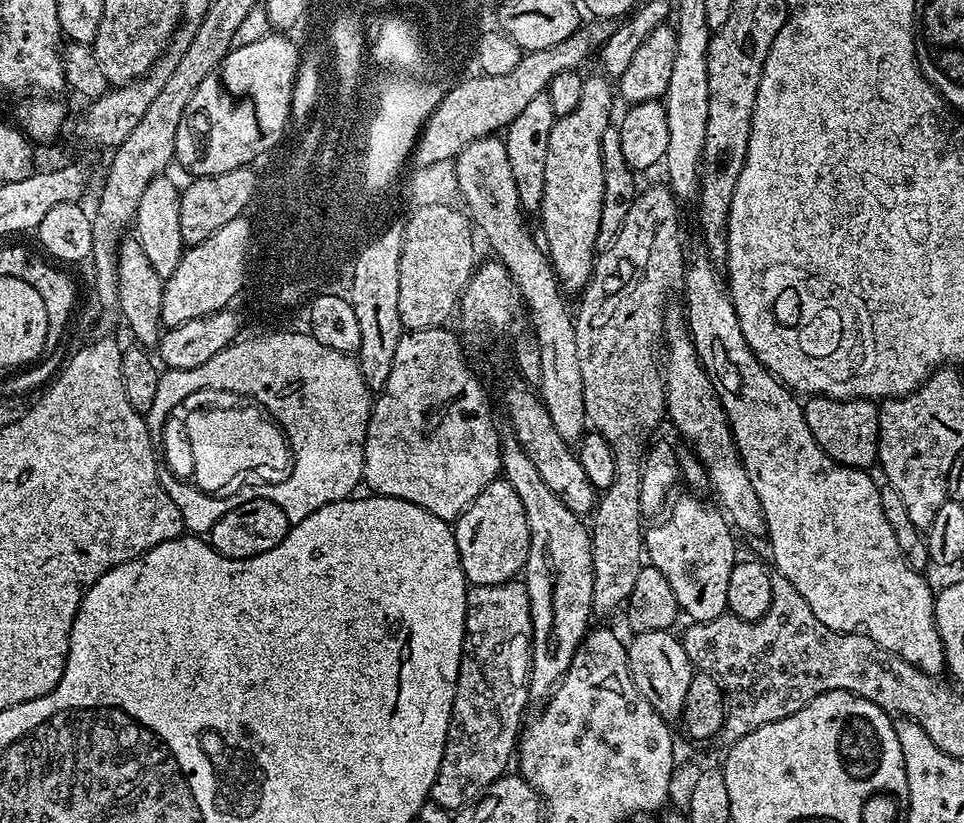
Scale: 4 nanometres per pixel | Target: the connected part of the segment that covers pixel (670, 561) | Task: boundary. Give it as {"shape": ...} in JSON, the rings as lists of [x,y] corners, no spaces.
{"shape":[[[677,495],[663,519],[656,522],[661,524],[645,531],[644,551],[647,563],[662,570],[666,582],[670,582],[670,590],[678,602],[680,612],[688,615],[689,621],[707,626],[709,622],[720,620],[728,612],[726,589],[730,583],[730,570],[737,562],[738,553],[736,540],[732,537],[734,529],[719,507],[699,500],[696,497],[699,495],[688,495],[692,496]]]}

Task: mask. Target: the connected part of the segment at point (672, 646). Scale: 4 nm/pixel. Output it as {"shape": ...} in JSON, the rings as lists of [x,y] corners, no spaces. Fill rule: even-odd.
{"shape":[[[671,631],[638,632],[627,641],[628,665],[630,678],[634,678],[634,686],[654,706],[654,710],[664,720],[676,722],[680,719],[680,711],[686,702],[686,690],[690,687],[690,678],[694,665],[688,659],[683,643],[672,637]]]}

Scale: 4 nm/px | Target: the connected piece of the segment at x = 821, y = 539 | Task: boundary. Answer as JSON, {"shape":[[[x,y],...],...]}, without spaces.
{"shape":[[[707,255],[704,256],[696,256],[693,260],[691,257],[690,263],[685,267],[684,286],[682,289],[684,310],[682,312],[686,317],[688,333],[692,337],[696,356],[700,359],[704,372],[712,380],[714,390],[724,407],[728,425],[732,428],[732,437],[736,439],[736,449],[744,459],[746,475],[750,478],[750,486],[754,486],[754,494],[758,494],[758,502],[762,502],[762,514],[766,518],[766,526],[768,527],[766,543],[772,547],[773,561],[771,560],[771,563],[774,565],[775,571],[781,572],[790,582],[790,586],[794,586],[794,590],[798,590],[798,594],[802,594],[802,598],[806,598],[806,606],[810,606],[810,610],[814,610],[814,618],[818,618],[818,622],[822,622],[830,630],[835,632],[859,632],[870,637],[875,644],[882,646],[893,656],[900,656],[918,670],[922,670],[931,676],[939,677],[941,675],[940,671],[943,673],[946,665],[944,663],[944,647],[940,641],[940,635],[936,629],[936,619],[934,618],[934,606],[936,605],[934,588],[931,588],[924,581],[925,577],[921,573],[915,572],[905,562],[902,550],[898,546],[898,538],[894,538],[894,530],[890,530],[890,522],[886,522],[886,514],[882,514],[882,498],[880,497],[878,484],[875,484],[868,477],[869,473],[865,469],[847,468],[841,464],[836,464],[824,453],[822,446],[818,446],[818,442],[814,442],[814,434],[810,434],[810,426],[806,426],[803,403],[760,363],[759,356],[755,356],[752,353],[740,329],[740,323],[736,317],[736,308],[732,305],[732,298],[726,294],[721,277],[720,280],[716,277],[716,272],[712,269],[711,264],[713,261]]]}

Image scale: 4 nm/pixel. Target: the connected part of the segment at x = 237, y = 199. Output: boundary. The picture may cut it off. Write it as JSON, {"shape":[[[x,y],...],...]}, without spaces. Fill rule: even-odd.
{"shape":[[[251,167],[235,168],[217,176],[197,176],[193,184],[183,185],[180,193],[180,213],[182,238],[185,245],[201,244],[214,230],[226,226],[236,216],[245,211],[244,207],[253,203],[257,195],[257,173]]]}

